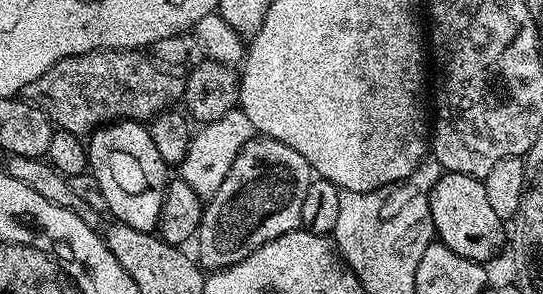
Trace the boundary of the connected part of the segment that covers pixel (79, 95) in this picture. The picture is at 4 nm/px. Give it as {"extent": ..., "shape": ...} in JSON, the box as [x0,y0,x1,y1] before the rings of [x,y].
{"extent":[38,49,184,135],"shape":[[[95,49],[93,53],[83,53],[62,59],[38,82],[39,100],[56,129],[65,129],[71,133],[91,135],[102,125],[113,121],[151,122],[165,109],[173,108],[184,96],[184,77],[179,73],[161,69],[147,52],[135,49]]]}

